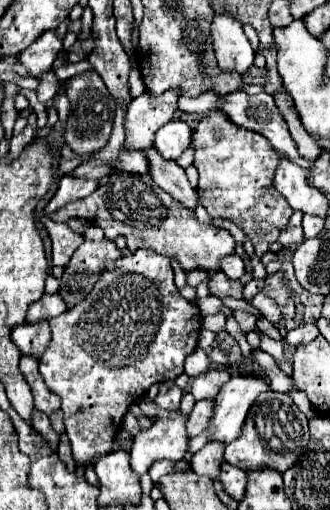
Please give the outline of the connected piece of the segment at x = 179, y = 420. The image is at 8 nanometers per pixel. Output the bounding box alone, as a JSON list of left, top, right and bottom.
[124,412,188,476]

